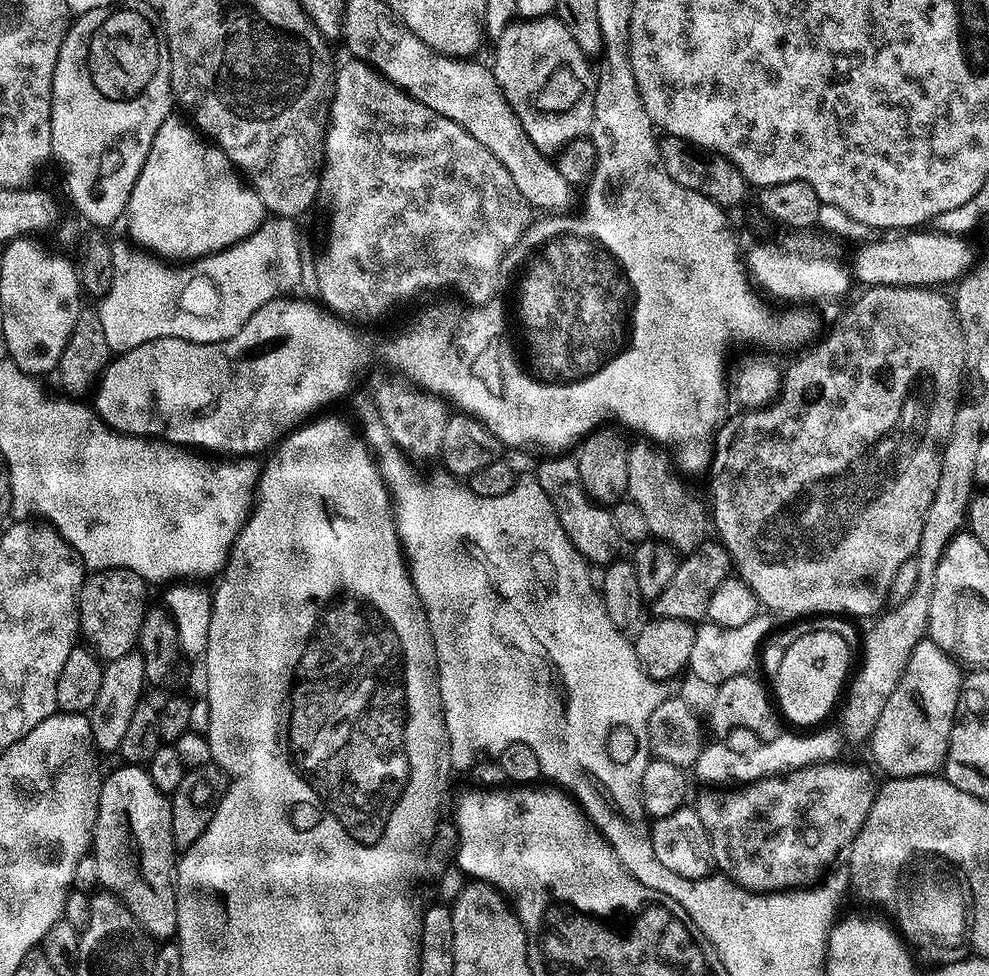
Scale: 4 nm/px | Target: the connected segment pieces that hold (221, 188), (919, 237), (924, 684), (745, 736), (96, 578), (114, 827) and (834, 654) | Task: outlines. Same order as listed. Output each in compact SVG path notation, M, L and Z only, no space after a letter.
M176 114L168 116L166 122L162 122L162 126L158 126L158 134L154 134L154 142L150 146L150 154L138 174L138 182L134 182L134 190L128 199L126 221L128 220L128 232L133 236L131 239L141 249L147 250L161 258L167 258L172 262L191 262L200 259L202 256L213 256L215 252L226 250L230 246L242 242L250 234L257 232L265 223L264 216L266 217L266 209L262 198L258 198L256 191L242 179L241 173L232 167L228 155L222 149L216 147L215 144L205 139L195 127L190 126L187 119L184 119L185 121L179 120L178 116Z
M908 230L896 234L893 240L882 240L867 245L860 260L860 274L865 285L906 286L930 288L951 285L959 281L973 267L972 248L963 235L948 235L937 230Z
M925 638L914 646L910 654L910 662L906 662L906 670L890 698L882 710L882 718L878 720L876 733L871 738L870 749L876 758L876 764L882 771L893 776L930 776L939 773L948 757L948 744L951 741L952 727L958 719L958 709L962 704L961 665L953 660L931 638Z
M821 727L811 731L812 734L788 734L781 732L778 738L762 741L745 728L732 730L731 734L722 741L718 740L705 745L698 762L694 765L694 774L704 782L710 784L724 784L726 782L750 782L754 784L763 780L780 778L792 772L797 772L817 764L833 763L837 761L842 746L844 747L843 733L839 729Z
M107 568L105 570L96 570L91 573L85 579L82 590L80 591L80 631L82 633L83 639L85 640L87 647L91 648L97 656L100 657L101 661L107 662L114 659L120 659L127 652L133 651L137 647L138 641L140 639L140 631L142 630L142 622L144 621L144 613L146 611L146 603L144 604L144 599L147 598L148 592L146 589L146 582L138 574L134 574L130 570L125 568Z
M119 766L103 777L98 818L90 855L98 862L100 884L128 907L149 936L160 942L175 937L178 926L176 865L178 849L172 833L169 797L154 786L147 767Z
M818 630L814 634L798 638L798 642L793 642L790 650L782 654L782 662L774 678L774 700L781 717L787 723L789 720L792 724L820 726L827 721L824 719L831 714L832 707L834 712L849 683L850 673L854 668L852 651L853 645L846 643L838 634L830 634L830 630Z

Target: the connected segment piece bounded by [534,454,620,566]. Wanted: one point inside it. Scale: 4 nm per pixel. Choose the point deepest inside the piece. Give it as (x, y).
(593, 530)

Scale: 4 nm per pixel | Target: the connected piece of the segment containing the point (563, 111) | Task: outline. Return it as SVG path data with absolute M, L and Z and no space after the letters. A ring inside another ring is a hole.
M549 14L535 20L514 22L498 38L496 61L490 64L492 76L498 82L510 110L522 126L526 138L539 152L559 153L576 141L583 141L592 131L596 109L596 72L589 57L574 42L566 26Z

